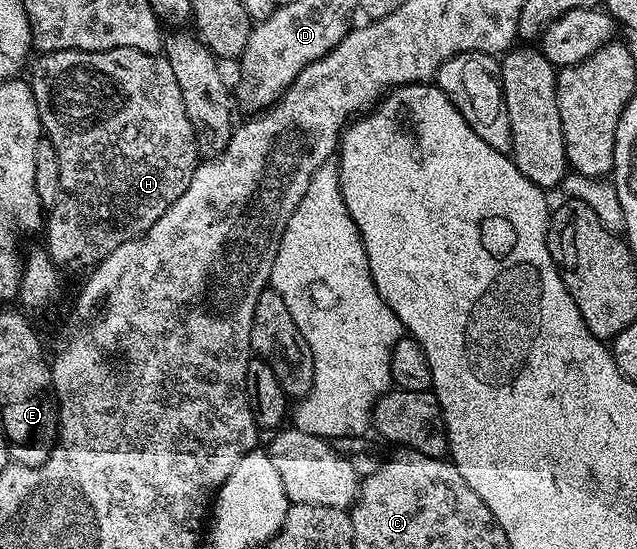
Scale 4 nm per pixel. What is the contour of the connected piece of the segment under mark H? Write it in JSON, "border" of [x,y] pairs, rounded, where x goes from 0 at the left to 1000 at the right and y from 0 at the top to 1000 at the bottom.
{"border":[[[176,87],[174,91],[74,91],[61,97],[46,122],[44,148],[50,160],[50,175],[57,182],[57,197],[63,204],[66,242],[88,270],[88,284],[94,291],[94,342],[97,353],[85,375],[77,377],[75,395],[69,404],[72,443],[69,454],[93,494],[140,494],[171,466],[188,444],[218,434],[283,357],[289,357],[289,342],[301,328],[301,313],[314,293],[308,270],[308,248],[301,240],[301,226],[295,219],[295,204],[289,204],[289,175],[283,175],[283,153],[276,153],[276,137],[270,133],[270,117],[264,117],[261,100],[250,95],[234,98],[214,87]]]}

